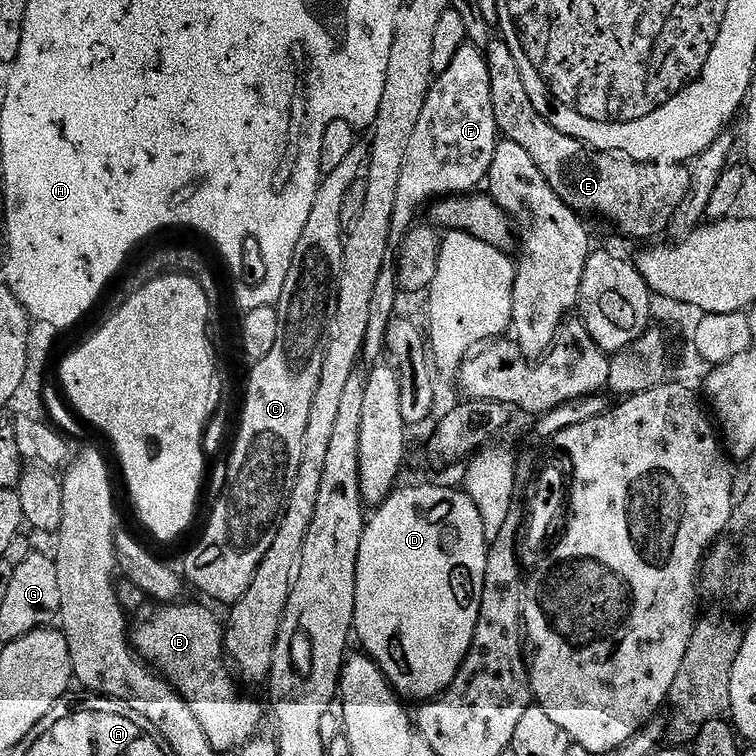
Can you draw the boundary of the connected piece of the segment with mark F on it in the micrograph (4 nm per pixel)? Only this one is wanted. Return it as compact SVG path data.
M465 42L458 54L454 54L454 62L433 79L418 126L414 126L408 160L402 166L402 179L398 181L398 202L394 202L393 241L405 239L417 223L420 208L427 209L441 198L475 193L479 189L476 187L479 184L481 187L487 179L499 141L488 59L475 44Z

